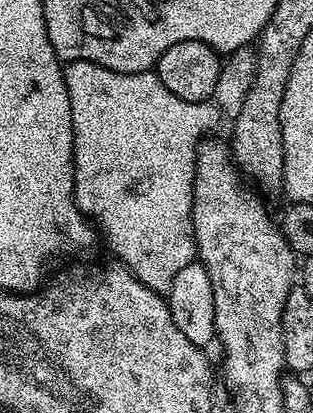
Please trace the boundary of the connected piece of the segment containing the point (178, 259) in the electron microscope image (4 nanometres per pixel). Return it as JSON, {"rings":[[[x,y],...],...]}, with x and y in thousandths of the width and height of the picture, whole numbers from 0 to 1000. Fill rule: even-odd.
{"rings":[[[240,148],[208,153],[208,203],[214,235],[227,245],[227,293],[233,295],[233,487],[275,530],[304,542],[307,557],[335,567],[335,588],[364,608],[371,625],[422,656],[457,690],[505,709],[537,707],[572,651],[594,649],[601,637],[620,634],[629,615],[629,586],[617,571],[617,441],[629,416],[629,361],[636,349],[693,308],[693,295],[712,288],[690,249],[658,245],[613,249],[585,245],[585,235],[559,235],[521,196],[508,196],[498,169],[457,177],[367,177],[339,162],[304,157],[291,148]]]}

